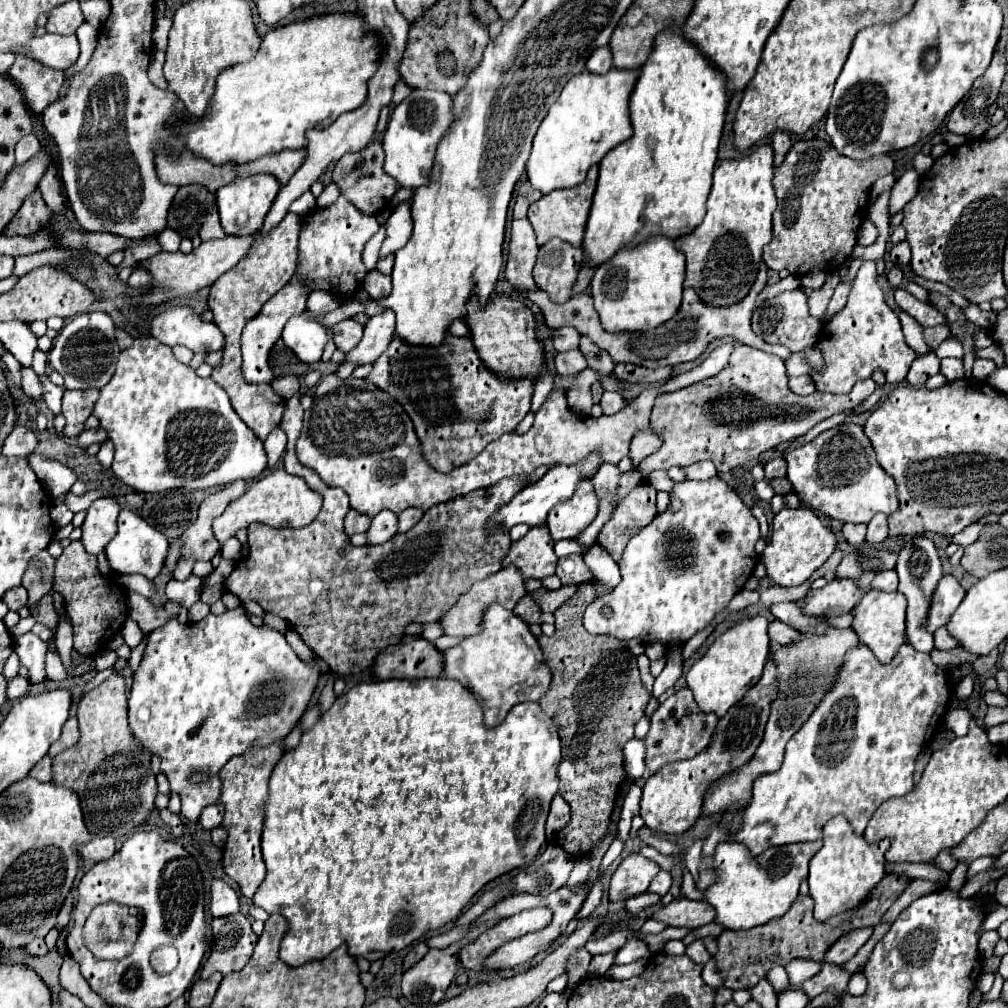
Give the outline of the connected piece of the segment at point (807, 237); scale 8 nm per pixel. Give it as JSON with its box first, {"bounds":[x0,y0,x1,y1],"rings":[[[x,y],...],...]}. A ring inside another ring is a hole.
{"bounds":[763,139,893,277],"rings":[[[799,139],[789,149],[785,163],[775,169],[777,209],[773,213],[773,239],[763,249],[763,261],[773,271],[787,269],[803,277],[813,269],[837,271],[857,245],[857,231],[867,219],[871,185],[893,171],[889,155],[853,161],[823,139]]]}

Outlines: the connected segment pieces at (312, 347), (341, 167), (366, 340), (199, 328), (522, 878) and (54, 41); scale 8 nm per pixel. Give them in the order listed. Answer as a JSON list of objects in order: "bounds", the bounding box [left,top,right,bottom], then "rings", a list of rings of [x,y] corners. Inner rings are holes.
[{"bounds":[283,317,329,363],"rings":[[[291,317],[283,329],[283,343],[303,361],[317,363],[321,361],[323,349],[329,341],[327,329],[305,317]]]},{"bounds":[331,141,399,215],"rings":[[[373,141],[373,143],[369,143],[365,149],[357,151],[357,153],[343,155],[337,161],[337,165],[335,165],[333,173],[331,173],[331,179],[339,187],[341,197],[349,199],[365,215],[379,215],[381,211],[385,211],[391,197],[399,191],[397,181],[393,181],[393,177],[389,177],[383,171],[383,161],[385,161],[383,145],[379,141]]]},{"bounds":[345,309,395,365],"rings":[[[387,309],[385,313],[375,315],[365,323],[365,335],[361,343],[345,355],[345,361],[355,365],[369,365],[377,361],[377,357],[389,347],[393,335],[395,335],[395,313]]]},{"bounds":[149,303,225,353],"rings":[[[167,303],[155,317],[151,317],[149,333],[169,347],[183,345],[193,353],[209,353],[223,349],[225,345],[225,337],[215,323],[201,321],[191,307],[181,303]]]},{"bounds":[513,845,575,895],"rings":[[[547,845],[541,857],[537,857],[529,867],[519,871],[513,879],[515,893],[549,895],[565,885],[575,859],[569,857],[559,845]]]},{"bounds":[27,35,79,71],"rings":[[[45,35],[45,37],[35,37],[33,43],[27,43],[31,49],[31,55],[43,61],[43,65],[51,69],[61,69],[67,71],[71,65],[75,65],[79,57],[79,43],[75,35]]]}]

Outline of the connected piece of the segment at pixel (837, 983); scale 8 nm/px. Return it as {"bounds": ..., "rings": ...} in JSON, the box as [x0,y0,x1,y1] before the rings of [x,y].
{"bounds":[801,963,851,999],"rings":[[[823,963],[823,971],[817,977],[811,977],[801,985],[801,989],[809,995],[809,999],[815,999],[817,995],[833,989],[835,995],[843,995],[847,991],[851,973],[843,965],[829,965]]]}

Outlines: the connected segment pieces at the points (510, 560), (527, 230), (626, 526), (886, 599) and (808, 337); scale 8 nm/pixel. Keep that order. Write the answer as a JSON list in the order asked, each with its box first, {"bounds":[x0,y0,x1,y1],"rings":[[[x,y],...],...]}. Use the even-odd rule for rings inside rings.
[{"bounds":[503,525,557,579],"rings":[[[545,525],[531,527],[525,537],[513,541],[503,559],[503,565],[515,565],[525,579],[543,579],[547,575],[553,575],[557,555],[553,551],[553,539],[549,535],[549,529]]]},{"bounds":[505,219,539,291],"rings":[[[517,219],[511,225],[511,241],[509,241],[509,257],[505,265],[505,277],[513,289],[537,291],[537,283],[533,281],[533,265],[537,261],[539,247],[535,243],[533,227],[527,219]]]},{"bounds":[597,483,657,561],"rings":[[[641,483],[631,489],[625,497],[617,499],[611,519],[603,525],[597,535],[597,543],[607,549],[607,553],[617,561],[627,545],[627,541],[639,533],[657,515],[655,489],[649,483]]]},{"bounds":[851,589,907,663],"rings":[[[869,589],[861,595],[861,599],[857,601],[857,605],[851,611],[851,615],[853,615],[851,627],[855,629],[859,641],[863,645],[867,645],[881,663],[889,663],[893,659],[895,651],[905,643],[903,641],[905,607],[907,607],[907,601],[901,593],[897,593],[897,591],[887,593],[887,591],[879,591],[879,589]]]},{"bounds":[751,289,821,351],"rings":[[[801,289],[781,293],[775,299],[761,305],[759,309],[755,309],[755,313],[751,317],[751,327],[763,341],[781,343],[781,345],[789,347],[791,351],[801,351],[803,347],[817,343],[817,337],[819,337],[819,331],[821,331],[819,319],[809,315],[807,295]]]}]

